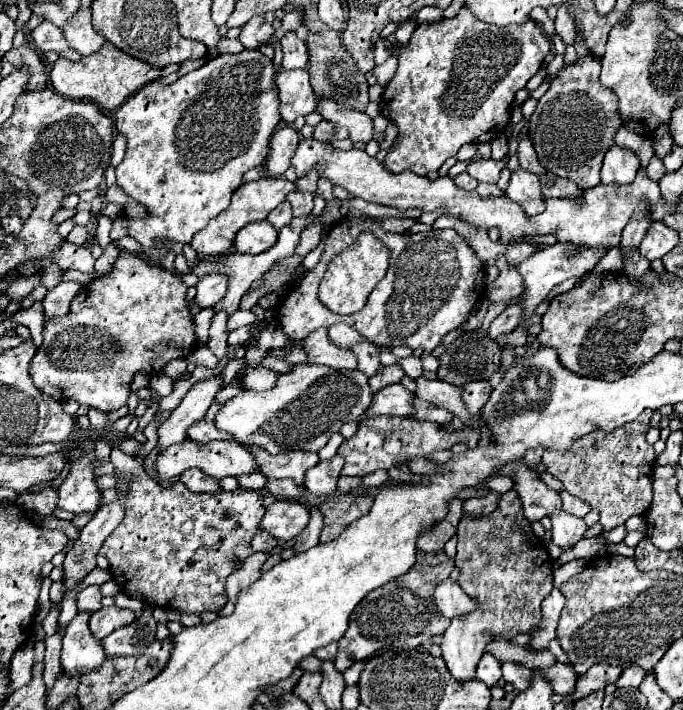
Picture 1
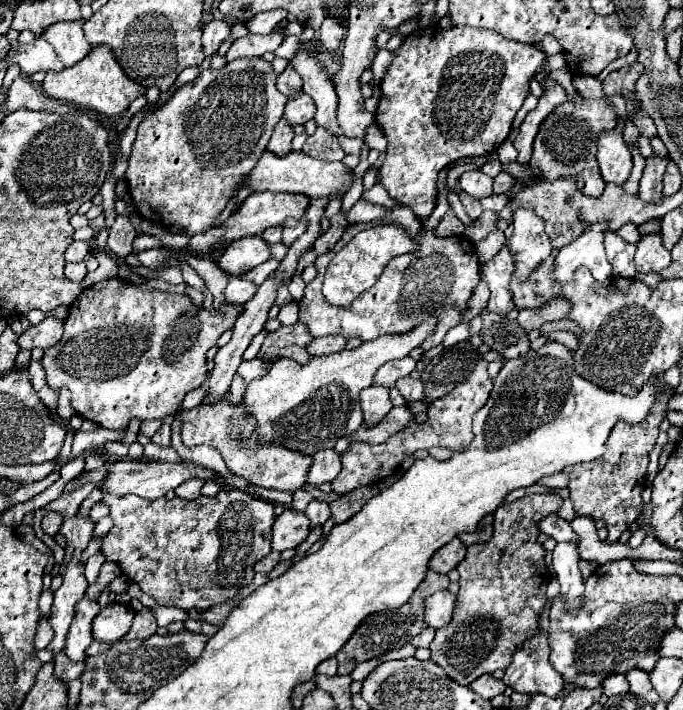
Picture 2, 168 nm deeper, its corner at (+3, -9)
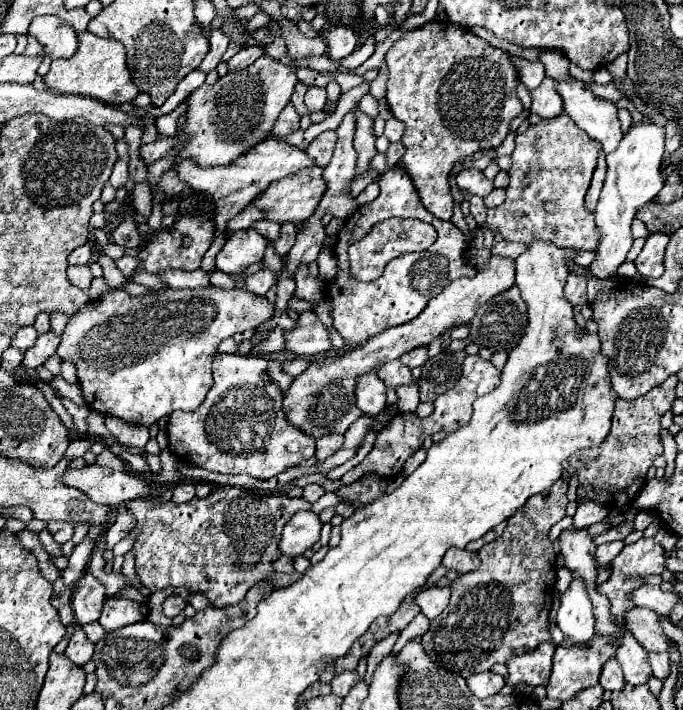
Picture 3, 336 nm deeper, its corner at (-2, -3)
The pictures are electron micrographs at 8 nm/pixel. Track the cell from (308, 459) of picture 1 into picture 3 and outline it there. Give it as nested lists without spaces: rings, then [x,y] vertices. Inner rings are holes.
[[[218,355],[212,363],[214,383],[194,411],[174,411],[168,423],[170,451],[216,473],[244,473],[272,479],[284,469],[314,457],[314,439],[290,425],[282,411],[282,391],[266,375],[268,361],[252,355]]]

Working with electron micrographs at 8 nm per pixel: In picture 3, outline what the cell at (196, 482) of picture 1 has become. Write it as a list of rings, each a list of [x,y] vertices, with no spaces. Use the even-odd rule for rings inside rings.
[[[180,481],[176,487],[174,487],[174,495],[172,495],[172,501],[176,503],[186,503],[190,499],[196,497],[196,483],[194,481]]]

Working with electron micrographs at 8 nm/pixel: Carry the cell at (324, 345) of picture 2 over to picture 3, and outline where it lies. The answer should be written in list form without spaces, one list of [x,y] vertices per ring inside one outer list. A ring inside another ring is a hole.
[[[300,313],[298,327],[294,331],[286,331],[286,351],[298,357],[314,357],[332,349],[330,333],[320,323],[320,319],[310,313]]]

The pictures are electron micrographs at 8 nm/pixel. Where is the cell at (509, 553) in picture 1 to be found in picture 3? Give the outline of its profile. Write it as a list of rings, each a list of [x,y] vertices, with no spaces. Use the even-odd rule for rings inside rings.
[[[560,479],[556,481],[556,485],[552,485],[552,489],[532,495],[508,519],[502,537],[484,545],[478,551],[482,561],[480,567],[452,581],[450,585],[452,599],[448,609],[444,609],[440,617],[430,621],[430,629],[422,635],[422,647],[428,653],[428,657],[432,657],[432,661],[468,679],[474,673],[488,671],[494,663],[506,663],[510,657],[524,655],[536,649],[540,643],[552,639],[548,631],[548,613],[550,613],[552,591],[556,583],[556,553],[552,549],[552,541],[548,539],[548,531],[554,523],[558,523],[566,515],[566,505],[568,505],[566,491],[568,491],[568,483]]]

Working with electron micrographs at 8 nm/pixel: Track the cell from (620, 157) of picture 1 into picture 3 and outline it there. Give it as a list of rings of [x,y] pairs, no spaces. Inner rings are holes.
[[[578,79],[560,81],[558,93],[564,99],[564,111],[592,139],[602,143],[602,151],[614,153],[624,133],[618,121],[618,107],[612,101],[598,99],[582,87]]]

